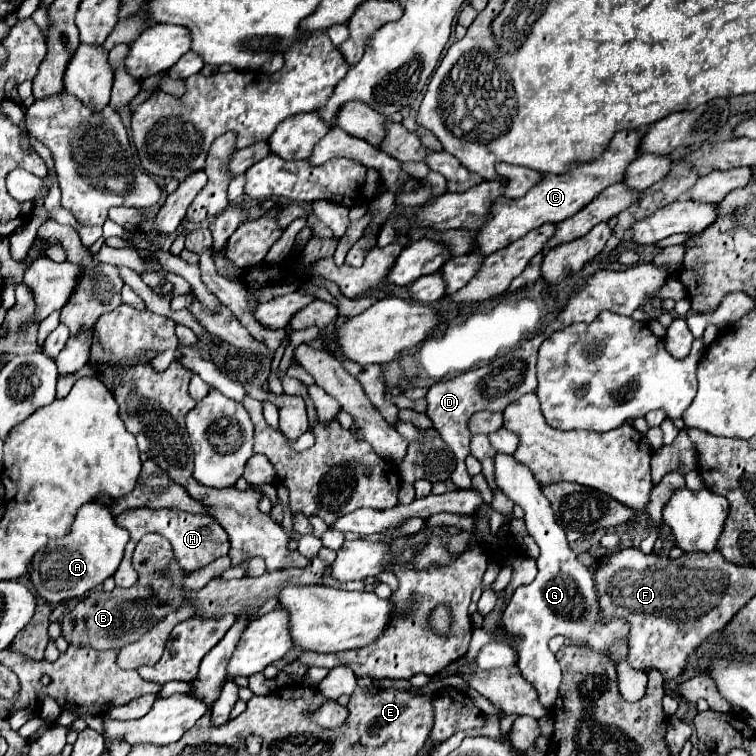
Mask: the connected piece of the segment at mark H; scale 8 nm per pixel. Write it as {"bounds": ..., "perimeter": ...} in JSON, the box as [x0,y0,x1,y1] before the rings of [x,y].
{"bounds":[114,509,230,589],"perimeter":[[[132,509],[132,511],[118,515],[116,523],[130,533],[130,541],[126,545],[124,559],[120,561],[120,567],[114,573],[116,585],[126,587],[126,589],[134,587],[138,583],[138,573],[132,567],[130,559],[132,559],[132,551],[134,551],[136,543],[146,533],[160,533],[170,541],[172,551],[174,551],[174,559],[178,561],[178,567],[182,573],[190,573],[200,567],[206,567],[208,563],[212,563],[218,557],[228,555],[228,551],[230,551],[230,541],[228,541],[226,531],[216,523],[214,517],[204,515],[204,513],[186,513],[186,511],[178,511],[178,509],[156,509],[156,511],[154,509]]]}

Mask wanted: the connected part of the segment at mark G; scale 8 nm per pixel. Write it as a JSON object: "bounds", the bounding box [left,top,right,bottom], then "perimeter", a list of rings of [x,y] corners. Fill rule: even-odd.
{"bounds":[496,453,630,709],"perimeter":[[[498,453],[496,483],[516,505],[524,509],[526,529],[540,547],[538,575],[530,585],[520,587],[514,593],[510,605],[506,607],[502,615],[502,623],[516,643],[518,669],[522,677],[526,677],[526,681],[534,685],[534,689],[538,691],[540,703],[546,709],[550,709],[554,701],[558,699],[558,685],[560,685],[560,665],[556,663],[554,653],[550,653],[548,649],[550,635],[564,635],[572,643],[588,647],[590,651],[608,657],[612,665],[618,665],[620,657],[612,653],[612,647],[628,639],[630,625],[624,619],[608,619],[608,621],[602,619],[592,571],[576,559],[574,551],[570,549],[566,541],[564,529],[554,519],[550,501],[546,501],[534,477],[530,477],[530,469],[514,461],[514,457]]]}

